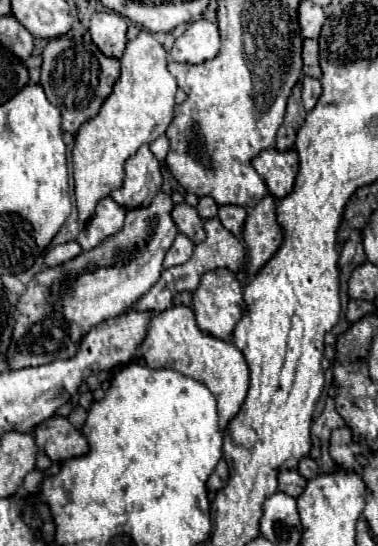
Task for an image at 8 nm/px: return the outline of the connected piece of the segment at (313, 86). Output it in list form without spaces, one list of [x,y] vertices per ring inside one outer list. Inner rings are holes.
[[[305,76],[301,82],[303,82],[303,106],[305,106],[305,110],[313,110],[315,102],[319,100],[321,90],[323,90],[321,82],[317,78],[309,78],[309,76]]]

